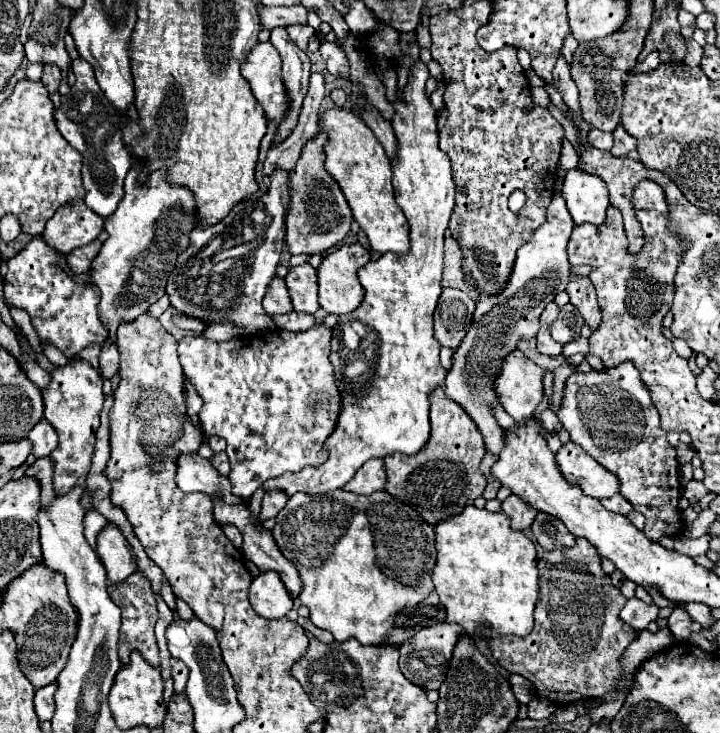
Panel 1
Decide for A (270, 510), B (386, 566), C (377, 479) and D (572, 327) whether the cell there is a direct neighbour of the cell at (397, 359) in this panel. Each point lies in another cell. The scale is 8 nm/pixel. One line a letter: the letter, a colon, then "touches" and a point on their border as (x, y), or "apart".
A: touches (279, 489)
B: touches (315, 496)
C: touches (360, 467)
D: apart

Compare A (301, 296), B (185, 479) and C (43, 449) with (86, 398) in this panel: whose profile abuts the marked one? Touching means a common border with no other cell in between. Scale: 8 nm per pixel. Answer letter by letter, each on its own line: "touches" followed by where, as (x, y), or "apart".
A: apart
B: apart
C: touches (56, 433)

